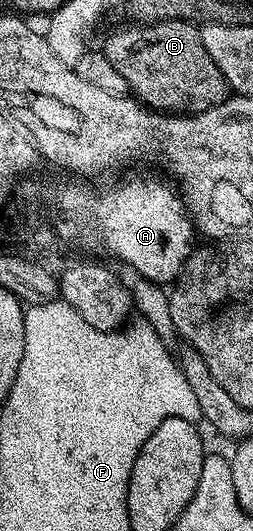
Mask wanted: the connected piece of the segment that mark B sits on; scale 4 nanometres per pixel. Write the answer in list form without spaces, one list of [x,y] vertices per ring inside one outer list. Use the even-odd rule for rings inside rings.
[[[155,21],[152,25],[127,23],[124,29],[115,29],[104,39],[101,52],[125,79],[128,90],[152,110],[168,115],[203,113],[214,105],[223,104],[229,96],[227,81],[213,59],[209,59],[209,51],[205,51],[201,43],[199,29],[190,21]]]

